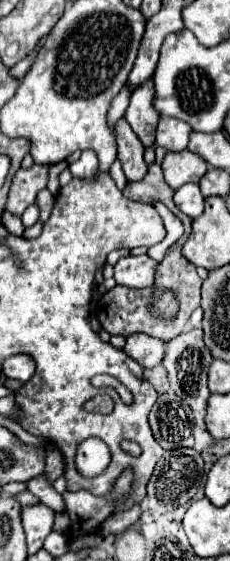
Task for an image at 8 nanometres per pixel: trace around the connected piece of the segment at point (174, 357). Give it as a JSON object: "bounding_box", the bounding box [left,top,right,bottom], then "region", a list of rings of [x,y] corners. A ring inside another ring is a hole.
{"bounding_box":[163,329,213,429],"region":[[[191,329],[185,331],[181,335],[177,335],[175,339],[165,343],[165,357],[163,357],[163,367],[169,373],[171,379],[171,389],[189,403],[195,421],[201,429],[205,429],[203,417],[205,417],[205,407],[207,407],[207,399],[209,399],[209,389],[207,389],[207,371],[209,371],[209,363],[213,361],[211,351],[207,349],[207,345],[203,343],[203,331],[201,329]]]}

